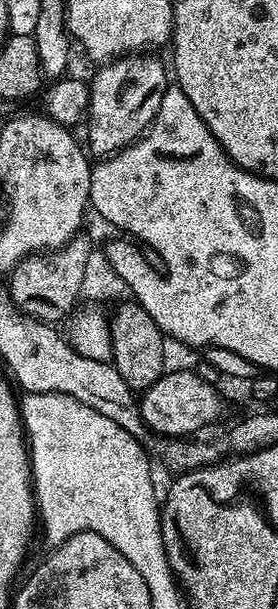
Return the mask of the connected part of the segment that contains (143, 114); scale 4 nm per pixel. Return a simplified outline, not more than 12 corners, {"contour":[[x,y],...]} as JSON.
{"contour":[[152,55],[90,77],[87,148],[107,159],[139,141],[170,73]]}

